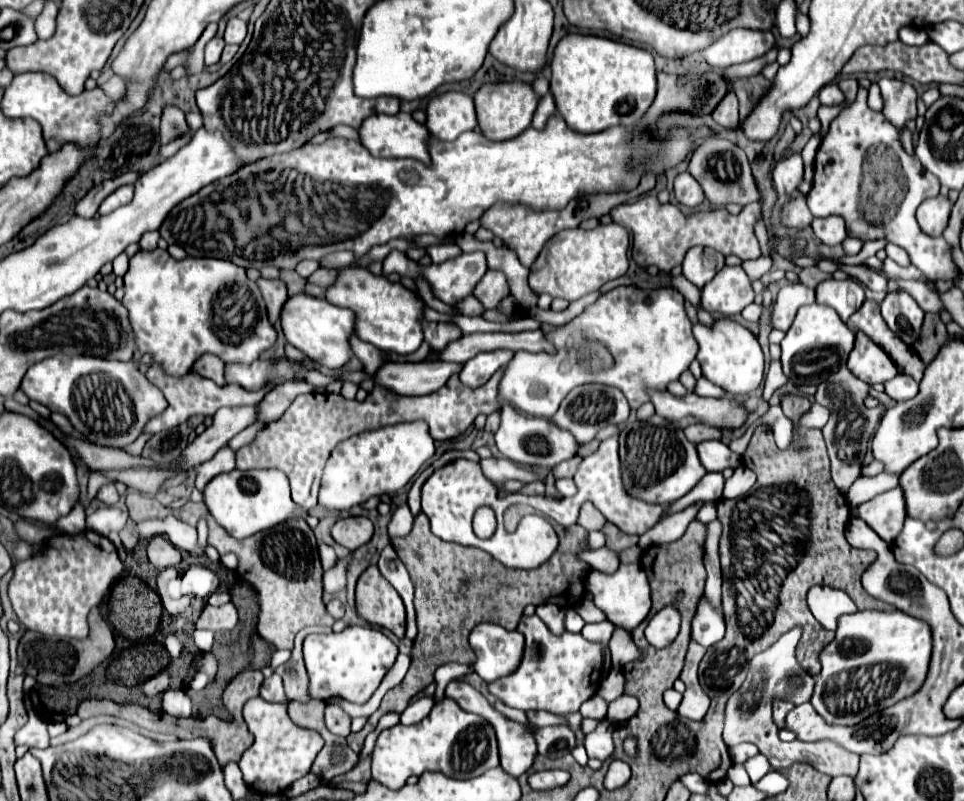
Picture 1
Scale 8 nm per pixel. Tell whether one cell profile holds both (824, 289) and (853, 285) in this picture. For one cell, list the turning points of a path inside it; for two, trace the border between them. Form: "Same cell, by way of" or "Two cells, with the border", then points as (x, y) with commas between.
Same cell, by way of (846, 283)

